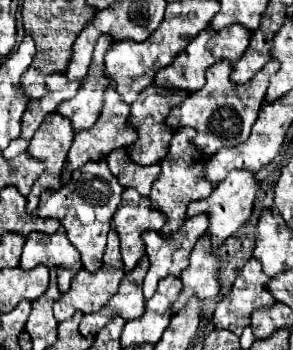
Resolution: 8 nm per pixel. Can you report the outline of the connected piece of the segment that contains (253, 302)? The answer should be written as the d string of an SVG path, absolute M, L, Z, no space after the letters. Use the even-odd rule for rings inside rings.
M252 258L236 276L236 282L226 298L222 298L214 312L216 328L228 328L234 334L242 334L242 330L250 324L250 314L258 308L274 306L276 300L270 290L266 290L268 276L262 272L262 264Z

